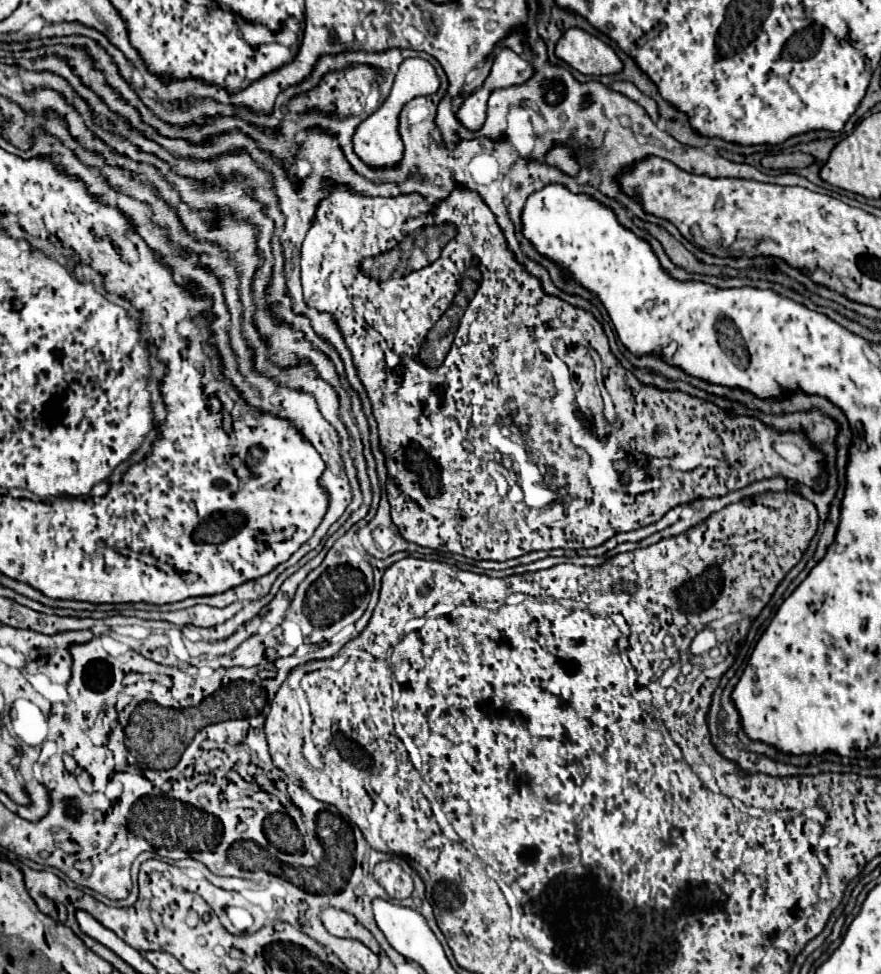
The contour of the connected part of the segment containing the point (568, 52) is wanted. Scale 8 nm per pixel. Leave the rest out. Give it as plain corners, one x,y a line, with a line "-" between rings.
569,29
559,39
555,55
583,75
611,75
623,69
615,51
583,29

